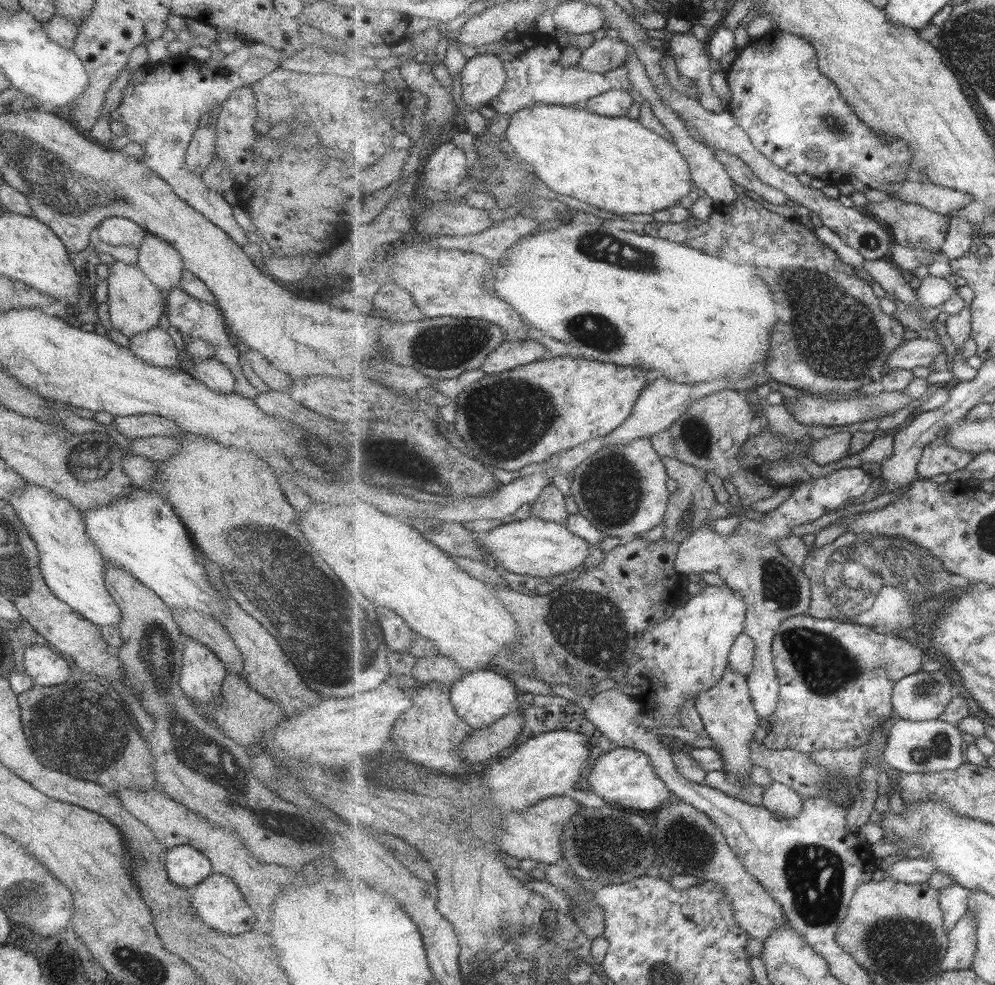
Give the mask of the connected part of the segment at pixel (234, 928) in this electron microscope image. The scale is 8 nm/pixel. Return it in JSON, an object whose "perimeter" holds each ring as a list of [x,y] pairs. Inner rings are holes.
{"perimeter":[[[211,873],[202,882],[199,882],[190,891],[190,902],[197,915],[202,921],[218,933],[226,934],[229,937],[256,929],[255,915],[251,911],[249,904],[245,903],[244,898],[231,881],[231,878],[217,873]]]}

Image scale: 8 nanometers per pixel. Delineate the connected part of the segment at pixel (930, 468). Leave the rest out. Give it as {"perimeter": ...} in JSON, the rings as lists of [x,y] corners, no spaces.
{"perimeter":[[[939,438],[926,447],[922,462],[918,465],[918,476],[928,480],[940,474],[948,476],[951,472],[960,472],[976,456],[974,452],[953,448],[947,444],[945,438]]]}

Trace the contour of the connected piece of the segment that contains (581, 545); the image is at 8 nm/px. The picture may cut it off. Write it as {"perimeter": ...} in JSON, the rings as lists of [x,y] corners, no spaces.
{"perimeter":[[[529,517],[511,521],[480,535],[479,544],[492,561],[509,572],[531,577],[549,578],[573,572],[588,566],[591,545],[583,538],[575,536],[566,524],[546,521],[539,517]]]}

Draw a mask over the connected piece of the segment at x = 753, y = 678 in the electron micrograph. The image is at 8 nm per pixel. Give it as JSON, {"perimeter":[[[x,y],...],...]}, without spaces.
{"perimeter":[[[843,468],[837,471],[821,476],[819,478],[809,479],[806,482],[796,481],[790,486],[792,493],[778,507],[774,508],[766,514],[751,515],[748,514],[740,519],[739,525],[727,538],[721,537],[721,534],[715,532],[713,523],[701,525],[693,534],[689,536],[687,542],[680,544],[678,560],[676,566],[679,572],[688,575],[691,573],[715,572],[725,580],[725,584],[729,585],[733,590],[741,595],[748,606],[748,615],[746,620],[746,630],[749,636],[752,636],[756,642],[756,653],[754,656],[753,670],[748,674],[748,686],[750,687],[750,695],[754,699],[754,705],[761,719],[767,719],[775,712],[779,704],[781,694],[780,678],[774,663],[774,654],[772,646],[774,638],[778,636],[780,626],[788,618],[799,616],[800,614],[808,614],[812,605],[812,582],[807,576],[803,566],[795,566],[781,550],[779,550],[779,542],[789,538],[795,526],[807,524],[846,506],[851,498],[861,498],[873,484],[874,478],[869,476],[865,470],[861,468]]]}

